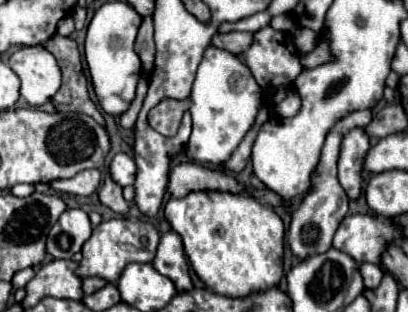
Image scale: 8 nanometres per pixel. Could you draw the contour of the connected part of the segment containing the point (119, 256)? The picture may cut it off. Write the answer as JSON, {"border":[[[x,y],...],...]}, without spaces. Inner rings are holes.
{"border":[[[109,219],[101,221],[91,237],[83,245],[83,259],[77,267],[77,275],[83,277],[101,277],[109,283],[115,283],[121,277],[121,271],[129,263],[151,263],[159,243],[159,231],[153,223],[131,221],[131,219]]]}

